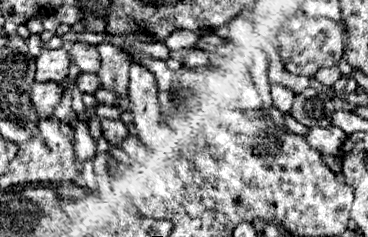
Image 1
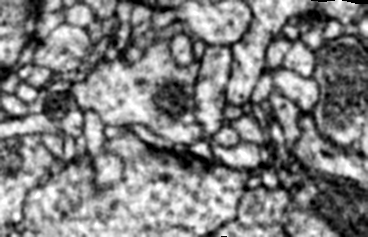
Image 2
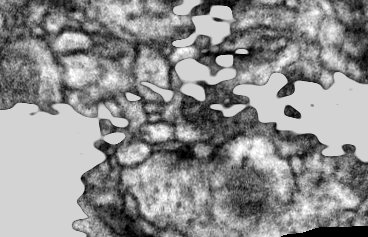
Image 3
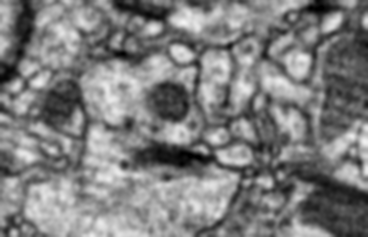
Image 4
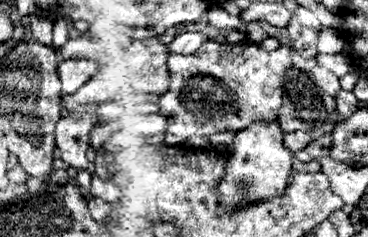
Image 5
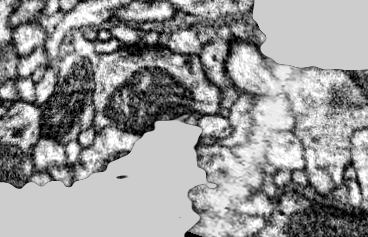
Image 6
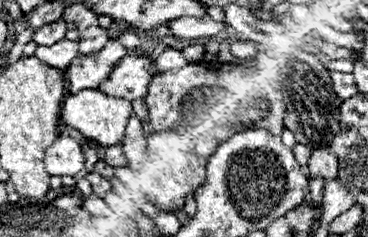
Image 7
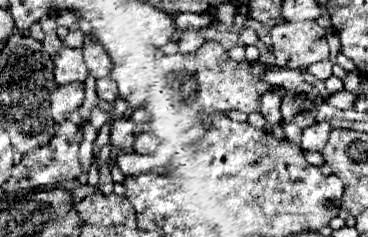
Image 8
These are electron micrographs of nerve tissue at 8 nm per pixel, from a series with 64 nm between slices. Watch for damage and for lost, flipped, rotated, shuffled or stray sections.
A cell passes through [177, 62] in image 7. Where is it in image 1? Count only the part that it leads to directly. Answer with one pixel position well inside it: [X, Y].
[196, 58]

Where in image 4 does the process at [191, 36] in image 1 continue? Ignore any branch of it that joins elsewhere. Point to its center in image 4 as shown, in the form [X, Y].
[154, 26]

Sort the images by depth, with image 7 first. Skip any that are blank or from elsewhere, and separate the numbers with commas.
7, 6, 3, 5, 4, 2, 8, 1

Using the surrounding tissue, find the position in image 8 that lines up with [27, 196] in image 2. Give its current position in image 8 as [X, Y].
[338, 182]

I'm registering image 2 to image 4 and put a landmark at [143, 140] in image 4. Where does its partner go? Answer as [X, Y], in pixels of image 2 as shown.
[140, 139]

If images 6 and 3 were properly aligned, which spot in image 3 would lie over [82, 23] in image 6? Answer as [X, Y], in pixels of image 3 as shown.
[293, 30]

